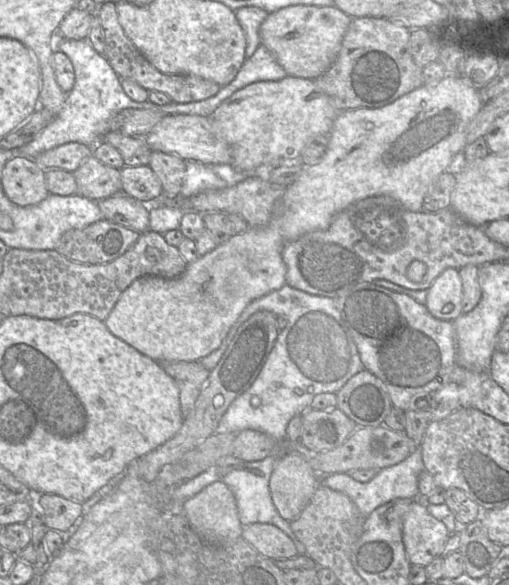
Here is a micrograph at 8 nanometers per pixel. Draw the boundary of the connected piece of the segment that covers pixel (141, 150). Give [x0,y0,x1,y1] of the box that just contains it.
[103,131,152,167]

